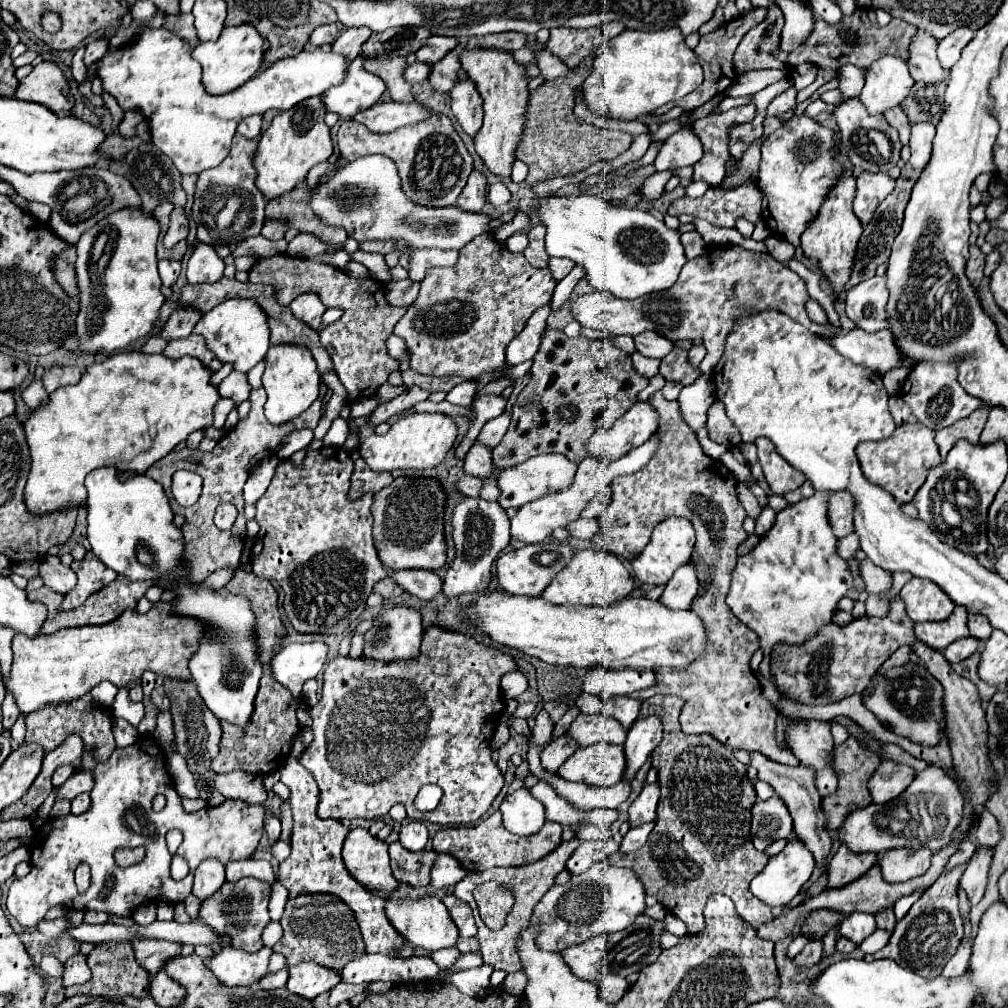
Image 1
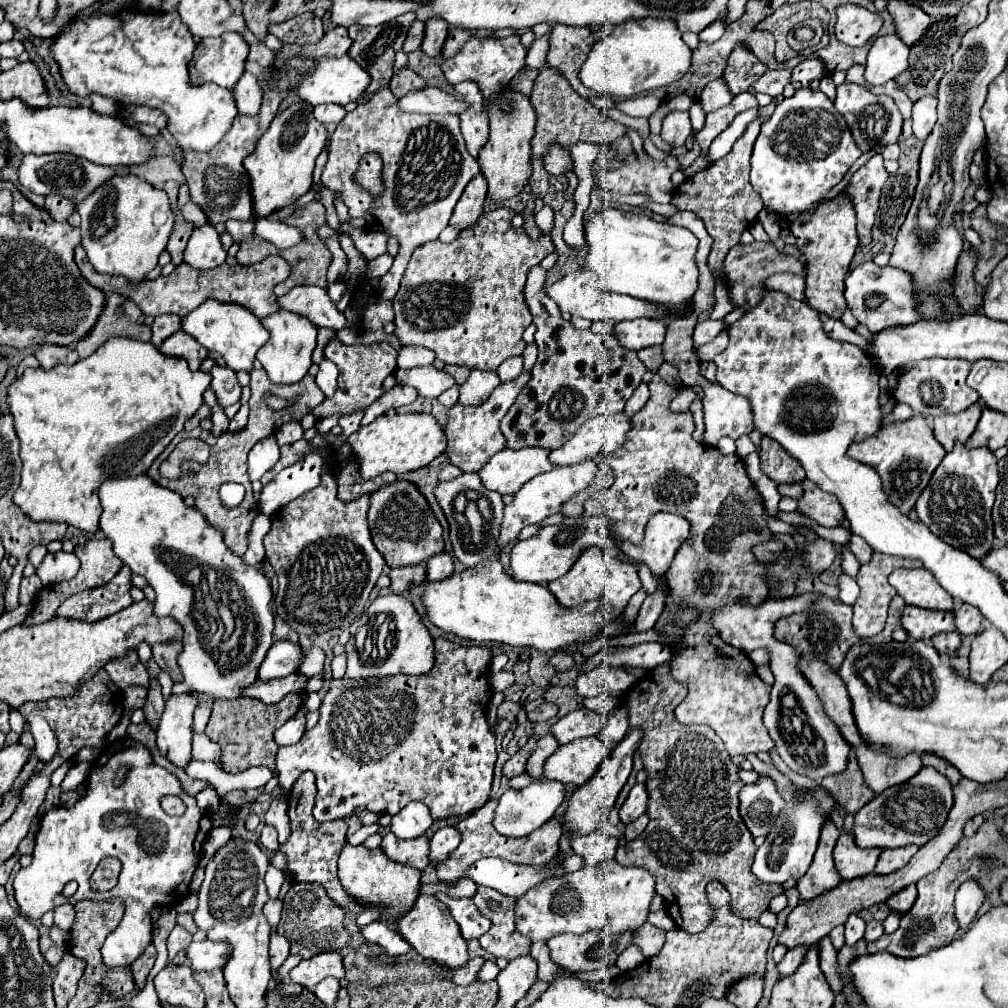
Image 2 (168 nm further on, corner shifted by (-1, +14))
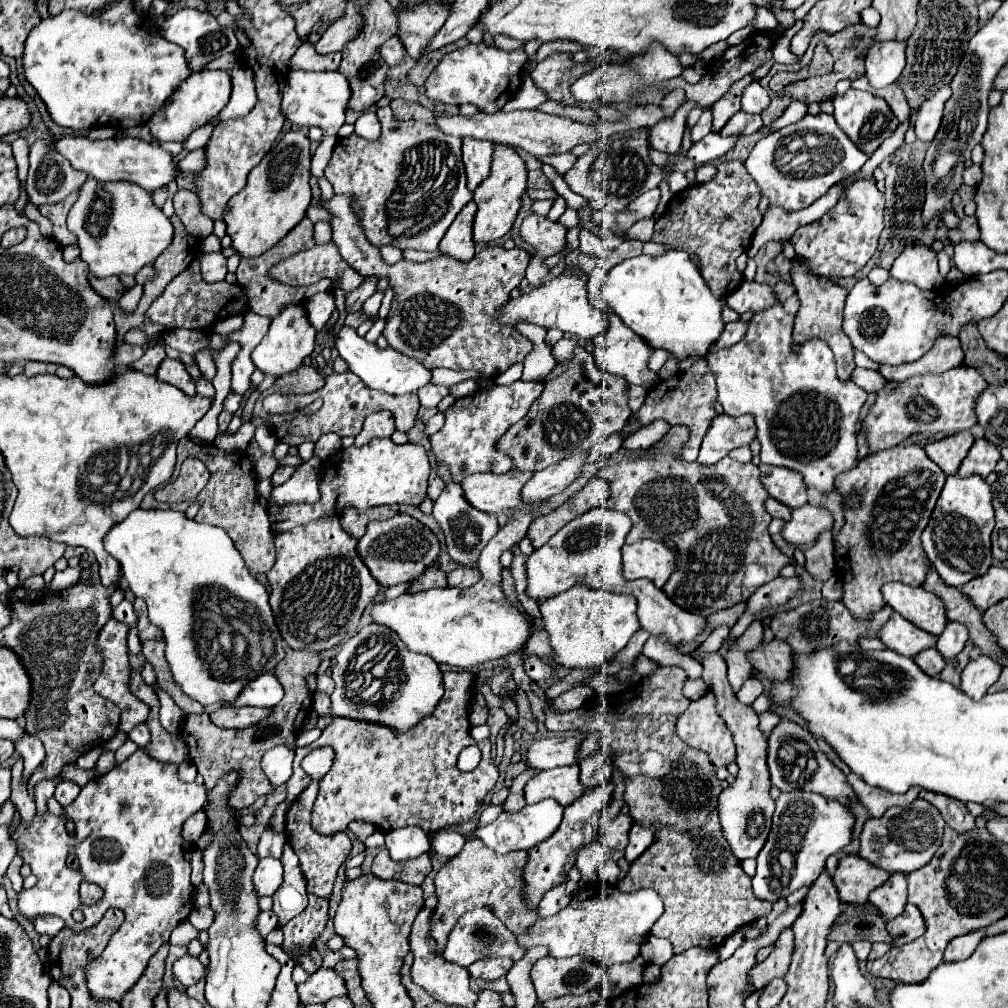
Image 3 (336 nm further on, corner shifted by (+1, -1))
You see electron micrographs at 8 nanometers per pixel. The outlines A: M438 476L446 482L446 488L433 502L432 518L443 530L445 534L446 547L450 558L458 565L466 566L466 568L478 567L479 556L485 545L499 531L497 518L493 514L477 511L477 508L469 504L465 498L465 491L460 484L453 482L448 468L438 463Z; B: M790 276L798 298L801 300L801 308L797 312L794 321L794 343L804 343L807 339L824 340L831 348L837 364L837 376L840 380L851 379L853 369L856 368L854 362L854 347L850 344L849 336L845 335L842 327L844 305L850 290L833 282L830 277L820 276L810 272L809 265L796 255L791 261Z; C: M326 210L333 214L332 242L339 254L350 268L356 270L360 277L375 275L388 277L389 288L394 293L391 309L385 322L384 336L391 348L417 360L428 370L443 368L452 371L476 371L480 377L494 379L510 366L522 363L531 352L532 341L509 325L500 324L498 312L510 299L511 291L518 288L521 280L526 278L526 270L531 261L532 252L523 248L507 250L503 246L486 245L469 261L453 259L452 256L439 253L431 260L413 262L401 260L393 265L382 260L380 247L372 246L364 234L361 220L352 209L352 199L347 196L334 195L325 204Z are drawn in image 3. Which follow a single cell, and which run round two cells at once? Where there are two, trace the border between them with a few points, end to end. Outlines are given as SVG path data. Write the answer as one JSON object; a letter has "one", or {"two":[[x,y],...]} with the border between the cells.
{"A":"one","B":"one","C":"one"}

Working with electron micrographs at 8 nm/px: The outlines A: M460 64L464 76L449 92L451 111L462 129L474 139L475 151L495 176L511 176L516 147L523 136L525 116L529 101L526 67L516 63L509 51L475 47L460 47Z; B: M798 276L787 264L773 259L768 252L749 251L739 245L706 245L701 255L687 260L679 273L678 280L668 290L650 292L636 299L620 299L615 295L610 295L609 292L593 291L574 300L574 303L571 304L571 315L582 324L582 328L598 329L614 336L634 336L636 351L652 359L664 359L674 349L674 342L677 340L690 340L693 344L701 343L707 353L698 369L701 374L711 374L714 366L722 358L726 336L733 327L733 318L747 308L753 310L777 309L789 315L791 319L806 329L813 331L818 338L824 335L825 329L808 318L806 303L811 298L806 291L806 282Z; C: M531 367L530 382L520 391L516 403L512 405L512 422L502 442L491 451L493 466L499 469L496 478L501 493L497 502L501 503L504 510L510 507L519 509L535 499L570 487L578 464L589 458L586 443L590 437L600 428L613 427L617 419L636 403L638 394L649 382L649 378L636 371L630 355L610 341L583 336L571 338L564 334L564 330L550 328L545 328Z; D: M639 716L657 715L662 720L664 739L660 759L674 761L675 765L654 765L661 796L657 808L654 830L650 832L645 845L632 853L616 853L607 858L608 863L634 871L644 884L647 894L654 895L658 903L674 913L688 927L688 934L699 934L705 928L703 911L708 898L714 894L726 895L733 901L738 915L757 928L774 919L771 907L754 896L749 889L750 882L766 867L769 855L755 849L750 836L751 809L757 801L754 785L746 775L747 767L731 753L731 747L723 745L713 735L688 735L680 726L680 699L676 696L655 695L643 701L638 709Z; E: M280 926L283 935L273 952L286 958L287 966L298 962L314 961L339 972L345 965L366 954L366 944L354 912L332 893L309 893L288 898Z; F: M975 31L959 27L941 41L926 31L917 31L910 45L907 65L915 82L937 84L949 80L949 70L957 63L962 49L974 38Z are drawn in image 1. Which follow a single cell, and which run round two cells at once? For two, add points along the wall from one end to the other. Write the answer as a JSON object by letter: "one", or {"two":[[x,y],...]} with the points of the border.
{"A":{"two":[[464,76],[467,75],[473,81],[477,93],[482,99],[482,121],[473,138]]},"B":{"two":[[634,336],[644,330],[653,330],[673,342]]},"C":{"two":[[577,464],[558,452],[545,452],[499,470]]},"D":"one","E":"one","F":{"two":[[938,42],[936,56],[939,63],[948,70]]}}

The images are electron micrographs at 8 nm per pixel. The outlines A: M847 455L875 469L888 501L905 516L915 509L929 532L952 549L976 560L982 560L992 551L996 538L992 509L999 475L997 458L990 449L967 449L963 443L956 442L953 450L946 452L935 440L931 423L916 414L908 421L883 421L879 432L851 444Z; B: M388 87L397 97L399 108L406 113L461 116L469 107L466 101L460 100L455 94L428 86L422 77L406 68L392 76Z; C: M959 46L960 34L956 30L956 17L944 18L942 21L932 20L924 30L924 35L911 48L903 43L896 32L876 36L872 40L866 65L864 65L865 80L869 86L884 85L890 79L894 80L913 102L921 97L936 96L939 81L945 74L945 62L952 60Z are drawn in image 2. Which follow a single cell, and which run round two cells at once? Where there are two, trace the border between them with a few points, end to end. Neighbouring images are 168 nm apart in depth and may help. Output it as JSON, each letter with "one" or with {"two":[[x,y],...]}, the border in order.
{"A":{"two":[[946,452],[930,477],[929,483],[918,496],[915,508]]},"B":{"two":[[427,86],[411,91],[398,100]]},"C":{"two":[[910,48],[907,57],[907,68],[902,70],[894,80]]}}

